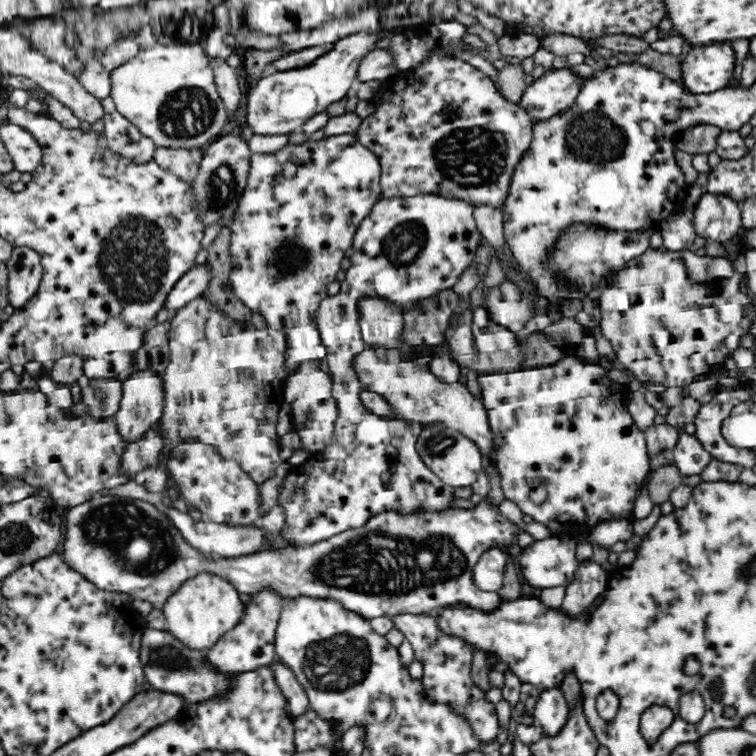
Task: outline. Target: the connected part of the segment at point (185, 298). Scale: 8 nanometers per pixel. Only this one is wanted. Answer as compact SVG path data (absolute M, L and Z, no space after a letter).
M209 264L194 265L172 288L167 296L165 308L177 311L191 300L202 297L210 286L210 279Z

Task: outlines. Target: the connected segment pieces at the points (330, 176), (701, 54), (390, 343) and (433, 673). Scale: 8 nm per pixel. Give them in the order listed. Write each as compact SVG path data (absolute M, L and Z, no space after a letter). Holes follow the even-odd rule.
M340 134L339 136L324 137L322 140L313 142L311 140L304 144L289 144L282 150L274 154L252 154L250 158L250 170L247 178L242 198L240 199L237 211L235 212L234 221L228 227L231 229L230 238L230 256L231 256L231 273L230 284L232 292L237 296L252 312L262 314L266 320L267 328L279 330L286 336L286 352L284 365L287 372L286 379L292 376L298 370L299 363L304 360L322 360L326 356L326 347L320 341L320 331L316 327L316 312L319 304L326 300L328 285L336 281L336 274L340 270L340 262L346 256L346 250L353 243L353 238L358 228L359 222L362 222L370 214L372 206L382 198L379 178L381 175L381 166L378 157L362 144L358 143L355 134ZM292 162L297 168L295 177L286 179L282 176L282 164Z
M728 44L690 48L681 64L683 86L692 94L710 94L731 84L734 50Z
M365 296L365 297L359 298L358 312L359 312L359 325L361 326L361 333L362 333L364 342L366 342L366 344L370 345L370 348L372 348L374 350L380 350L380 349L387 350L388 348L400 348L402 345L410 345L410 344L405 344L405 342L403 342L403 340L401 340L401 332L403 329L403 312L400 311L400 307L398 307L398 305L396 305L386 299L372 297L372 296Z
M402 614L394 616L394 628L398 629L412 645L414 659L422 663L424 694L432 704L449 704L453 712L470 723L474 738L488 744L500 731L495 704L486 699L486 693L470 676L472 653L464 639L443 634L437 618L431 614Z

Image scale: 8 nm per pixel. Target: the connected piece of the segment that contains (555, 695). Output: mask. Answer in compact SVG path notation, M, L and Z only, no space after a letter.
M560 686L540 690L540 698L534 706L533 718L546 736L556 736L568 722L570 709Z

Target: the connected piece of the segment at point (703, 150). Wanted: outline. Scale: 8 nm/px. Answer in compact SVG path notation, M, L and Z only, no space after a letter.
M700 124L681 131L675 140L677 150L688 154L710 154L716 151L722 130L713 124Z

